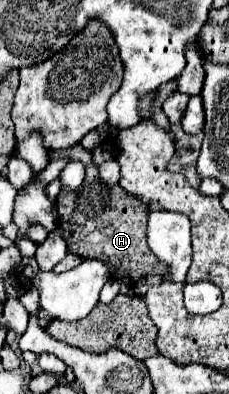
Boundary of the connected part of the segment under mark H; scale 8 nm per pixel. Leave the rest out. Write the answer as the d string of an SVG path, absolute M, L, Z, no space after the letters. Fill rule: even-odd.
M80 143L72 147L72 157L80 159L68 159L68 161L82 161L86 167L86 179L80 189L62 189L60 195L56 197L56 211L58 211L58 227L62 231L64 241L68 243L68 251L82 257L82 259L98 259L114 271L114 279L126 283L126 285L136 285L144 275L162 275L164 265L158 263L154 253L146 247L146 219L148 219L148 207L140 203L134 195L126 193L120 185L106 185L98 177L98 167L92 161L92 151L84 149Z

